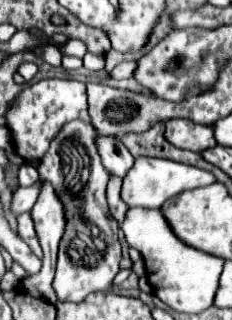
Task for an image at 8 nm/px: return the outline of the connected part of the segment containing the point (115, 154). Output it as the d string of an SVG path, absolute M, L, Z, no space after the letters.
M98 137L98 147L106 147L106 169L110 175L124 179L128 169L134 163L134 157L128 155L128 149L122 145L118 137Z

